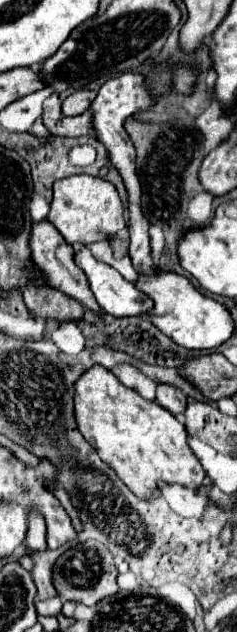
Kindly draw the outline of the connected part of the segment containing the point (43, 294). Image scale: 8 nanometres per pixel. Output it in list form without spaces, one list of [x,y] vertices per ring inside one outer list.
[[[46,283],[42,287],[32,287],[26,285],[22,289],[24,303],[30,311],[32,317],[42,317],[42,319],[54,319],[54,321],[82,321],[84,307],[70,299],[68,295],[50,289]]]

